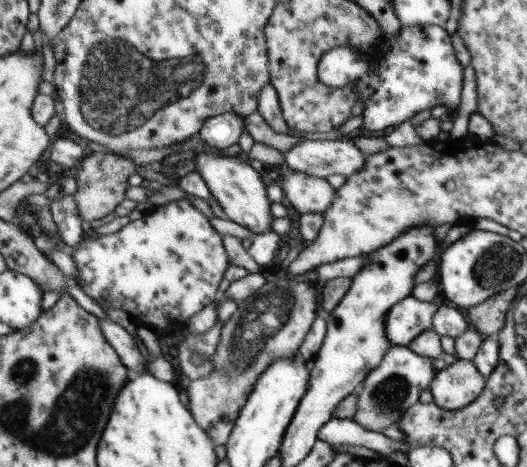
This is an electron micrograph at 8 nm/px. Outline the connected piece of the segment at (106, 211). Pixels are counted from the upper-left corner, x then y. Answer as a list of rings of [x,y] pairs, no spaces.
[[[94,151],[86,155],[77,165],[76,169],[71,170],[72,176],[77,183],[76,193],[72,195],[76,201],[76,209],[81,221],[91,223],[94,219],[102,219],[112,213],[117,205],[125,199],[126,190],[129,188],[128,177],[137,174],[136,165],[133,157],[126,155],[113,154],[110,152]]]

